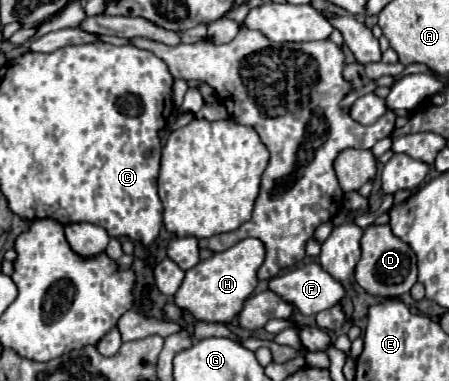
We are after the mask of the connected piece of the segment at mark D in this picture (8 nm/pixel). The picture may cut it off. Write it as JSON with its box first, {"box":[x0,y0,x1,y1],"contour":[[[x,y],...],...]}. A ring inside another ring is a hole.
{"box":[356,224,416,298],"contour":[[[370,224],[364,230],[362,236],[362,258],[356,266],[356,282],[370,294],[380,298],[390,296],[402,296],[404,292],[410,292],[410,288],[416,284],[416,256],[412,248],[402,242],[398,236],[392,234],[390,226],[376,226]]]}

